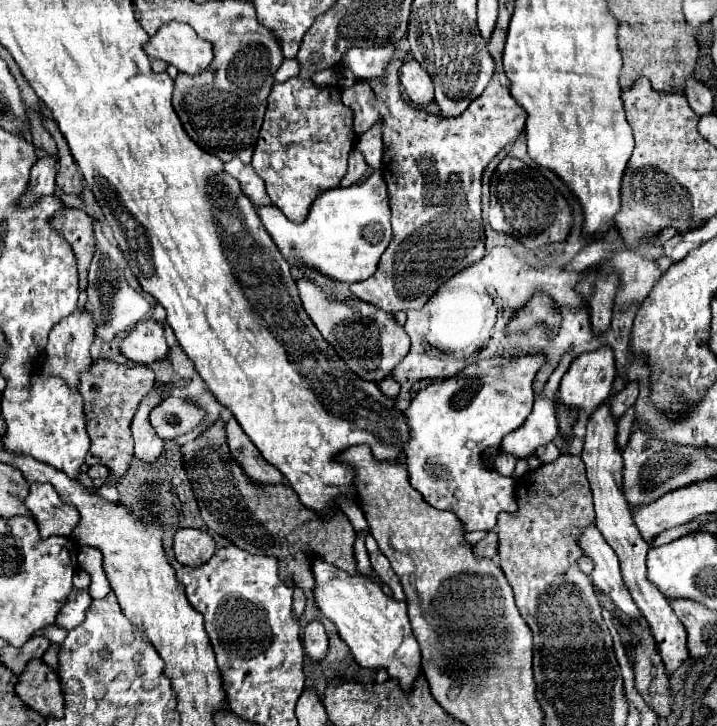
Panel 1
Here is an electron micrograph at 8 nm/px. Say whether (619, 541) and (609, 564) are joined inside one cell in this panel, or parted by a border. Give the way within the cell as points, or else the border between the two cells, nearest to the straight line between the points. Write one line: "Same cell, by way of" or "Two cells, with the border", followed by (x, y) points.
Two cells, with the border (594, 523), (607, 541), (607, 544), (619, 557), (623, 582), (633, 602), (641, 611), (644, 621), (647, 621), (648, 627)

